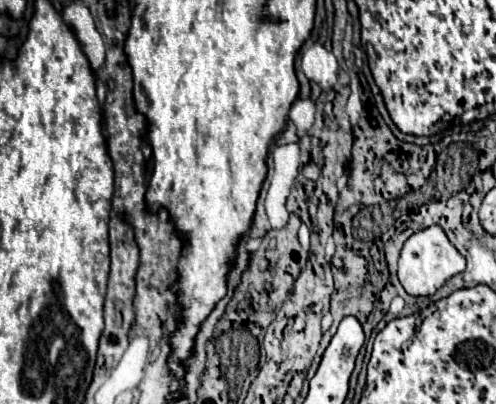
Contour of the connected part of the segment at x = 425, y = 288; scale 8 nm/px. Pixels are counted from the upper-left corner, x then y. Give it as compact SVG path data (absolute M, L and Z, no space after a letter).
M430 226L406 240L398 260L398 278L410 296L432 296L446 280L464 272L464 266L464 256L450 244L444 230L440 226Z

